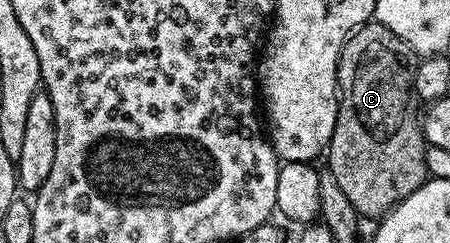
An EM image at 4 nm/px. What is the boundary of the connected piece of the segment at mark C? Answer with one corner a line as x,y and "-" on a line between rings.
370,21
358,27
337,62
337,85
343,92
337,105
337,124
327,148
328,174
335,177
339,189
351,201
358,216
380,220
395,205
425,184
425,131
421,128
422,116
417,115
413,78
417,72
415,52
381,23

